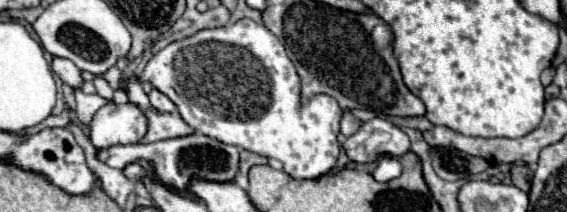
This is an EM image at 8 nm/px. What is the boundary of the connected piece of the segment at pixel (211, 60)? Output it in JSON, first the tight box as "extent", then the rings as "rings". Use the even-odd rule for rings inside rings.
{"extent":[139,19,343,179],"rings":[[[241,19],[233,25],[201,29],[191,37],[173,41],[153,55],[147,67],[139,73],[139,81],[149,81],[155,89],[165,93],[177,105],[183,121],[195,131],[221,143],[279,159],[283,163],[283,171],[295,179],[317,179],[337,165],[337,135],[343,109],[329,95],[317,95],[307,103],[301,103],[301,81],[295,65],[287,57],[283,43],[261,23]]]}

